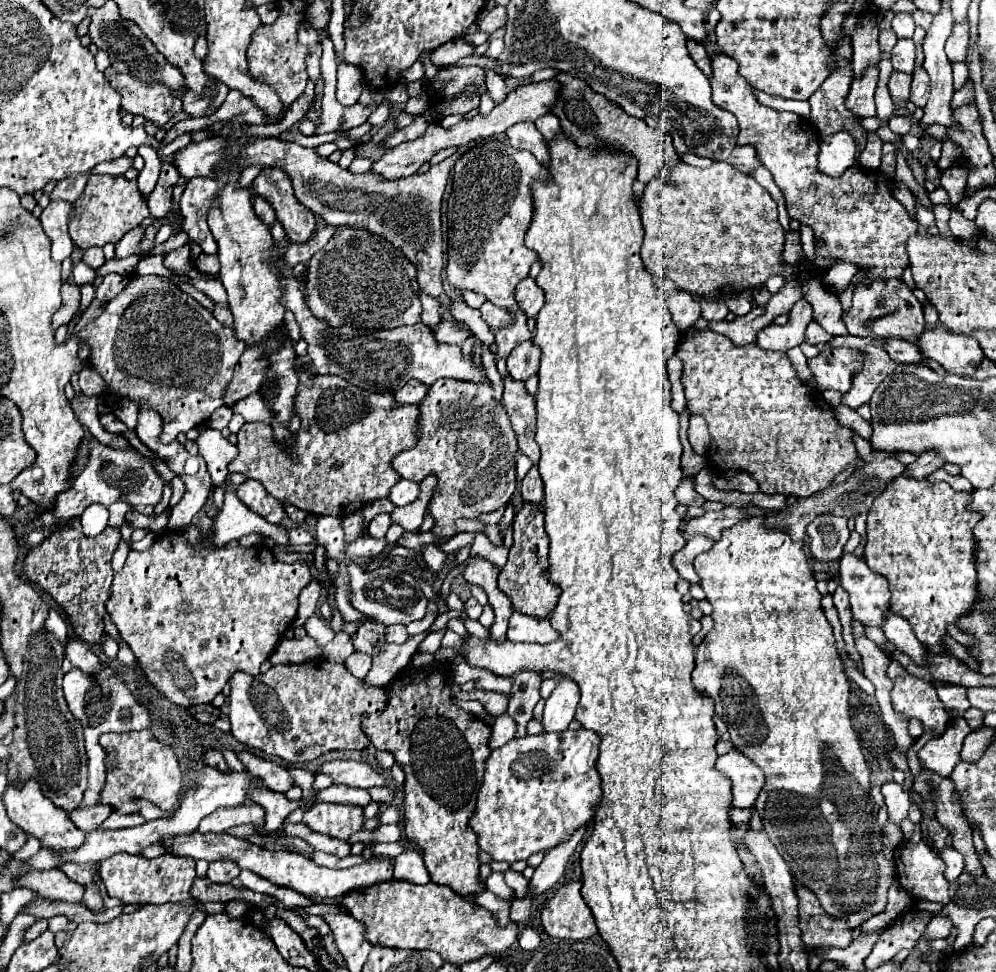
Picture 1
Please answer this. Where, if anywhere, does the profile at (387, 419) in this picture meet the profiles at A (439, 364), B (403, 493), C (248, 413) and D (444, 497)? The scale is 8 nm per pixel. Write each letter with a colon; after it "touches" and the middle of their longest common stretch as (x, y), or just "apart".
A: touches (355, 384)
B: touches (393, 486)
C: touches (259, 421)
D: touches (409, 448)

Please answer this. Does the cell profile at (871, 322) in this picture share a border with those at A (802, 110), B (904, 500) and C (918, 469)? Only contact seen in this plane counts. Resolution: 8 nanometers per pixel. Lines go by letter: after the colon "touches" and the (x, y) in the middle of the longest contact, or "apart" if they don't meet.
A: apart
B: apart
C: apart

